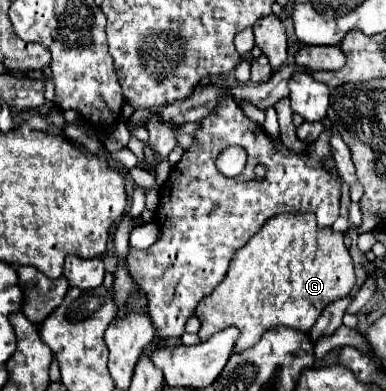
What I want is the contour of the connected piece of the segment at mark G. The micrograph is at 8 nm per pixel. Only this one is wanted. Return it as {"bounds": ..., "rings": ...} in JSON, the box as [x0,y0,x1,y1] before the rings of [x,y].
{"bounds":[195,213,355,351],"rings":[[[313,213],[275,215],[235,253],[227,277],[215,293],[197,305],[195,315],[201,321],[199,337],[205,341],[227,327],[237,327],[241,335],[235,351],[243,351],[277,325],[309,333],[321,311],[339,297],[347,297],[353,287],[355,271],[343,243],[343,233],[335,233],[331,227],[319,229]]]}

